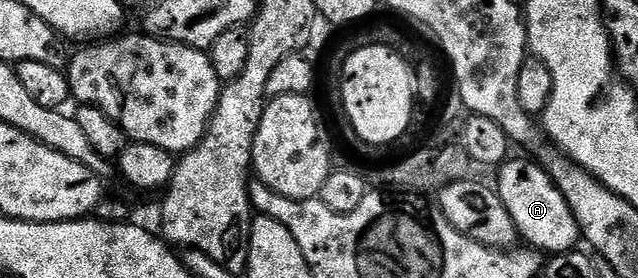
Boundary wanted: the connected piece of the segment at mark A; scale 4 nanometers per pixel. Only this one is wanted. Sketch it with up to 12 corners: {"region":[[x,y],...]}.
{"region":[[538,162],[498,168],[497,190],[522,242],[572,250],[581,236]]}

